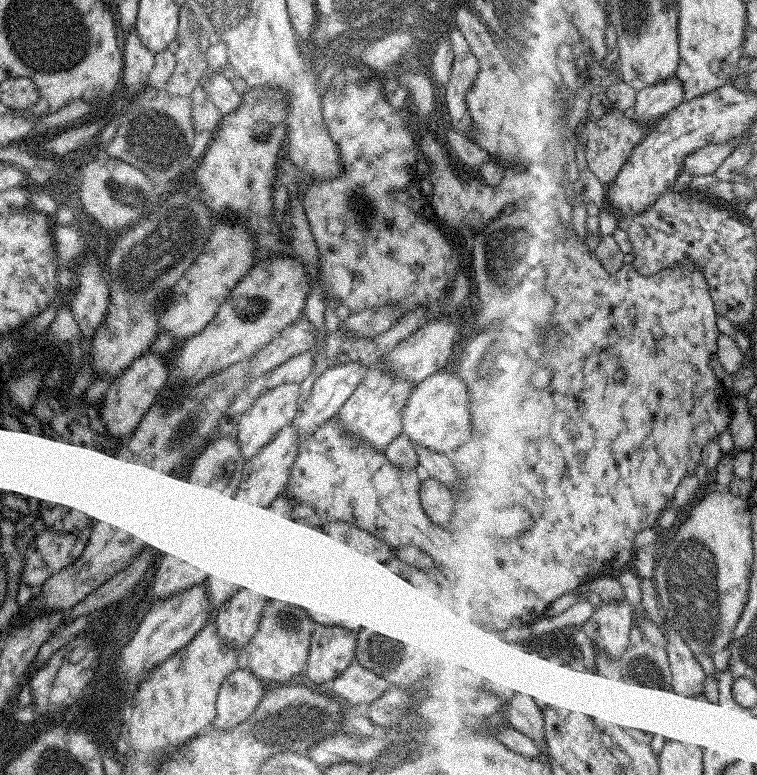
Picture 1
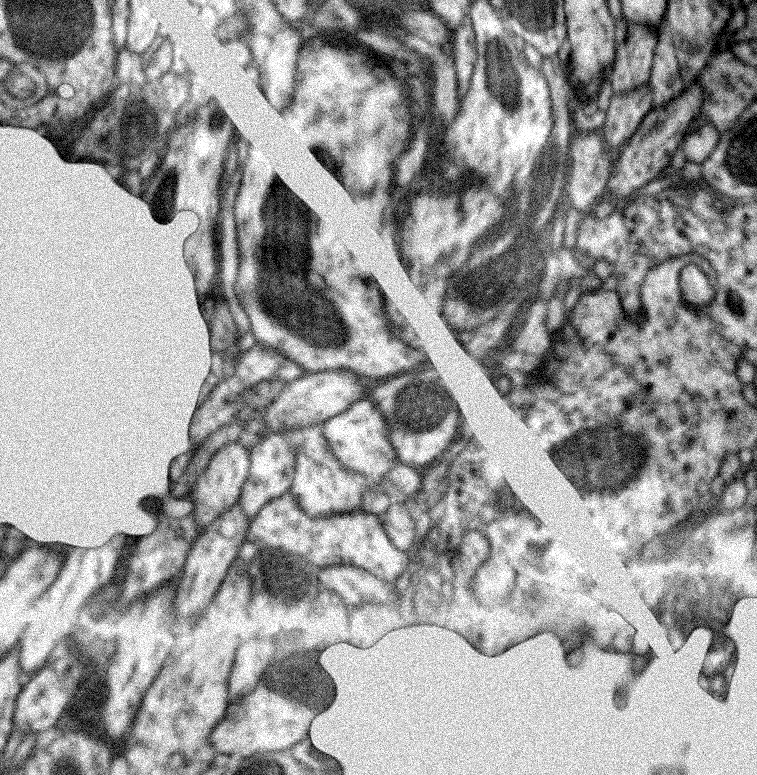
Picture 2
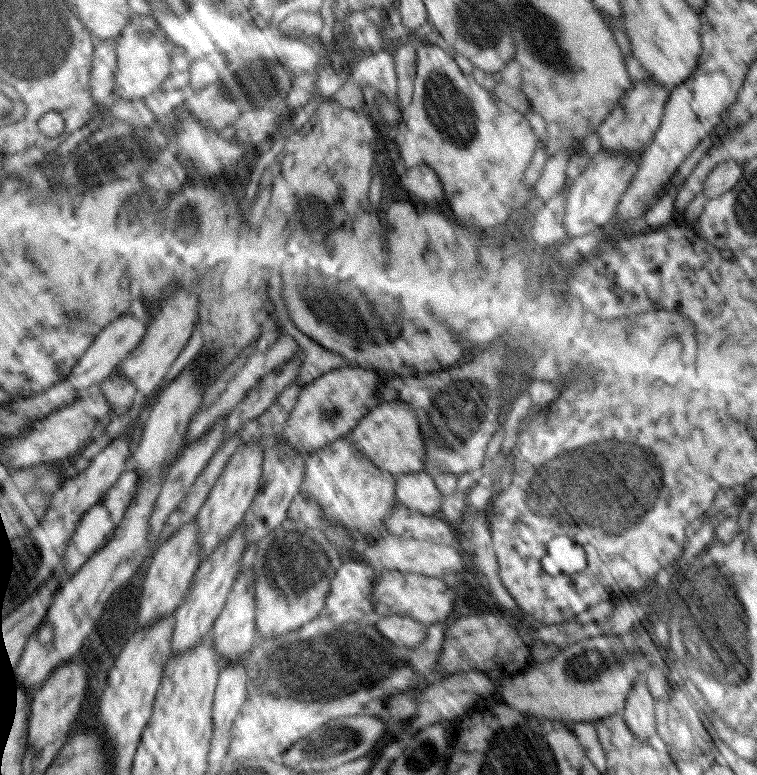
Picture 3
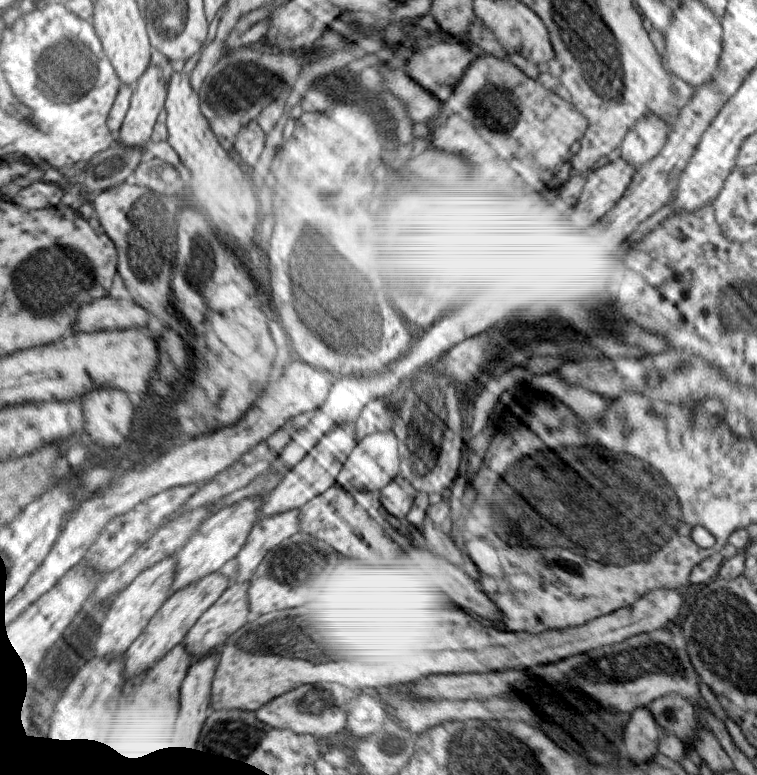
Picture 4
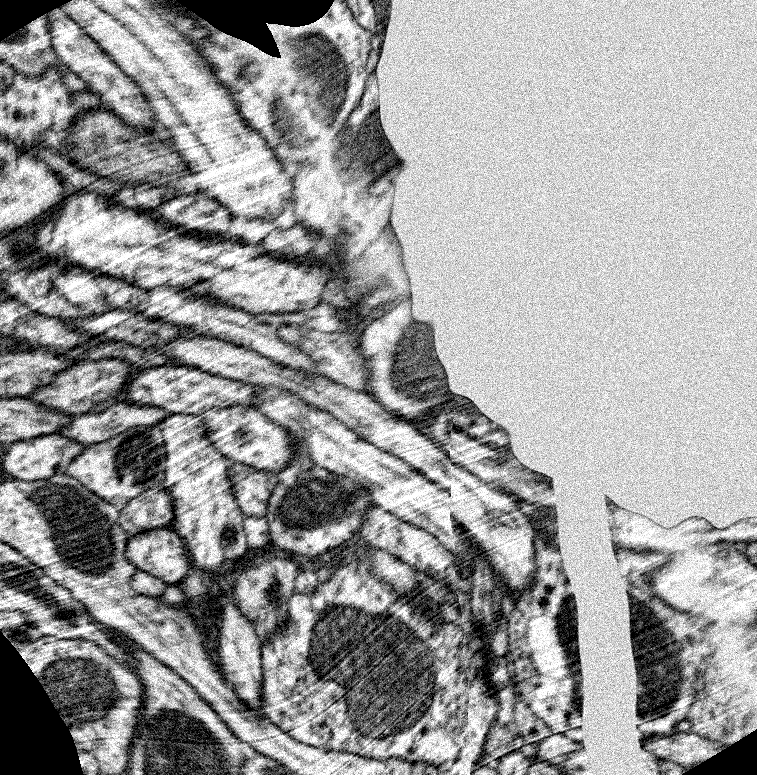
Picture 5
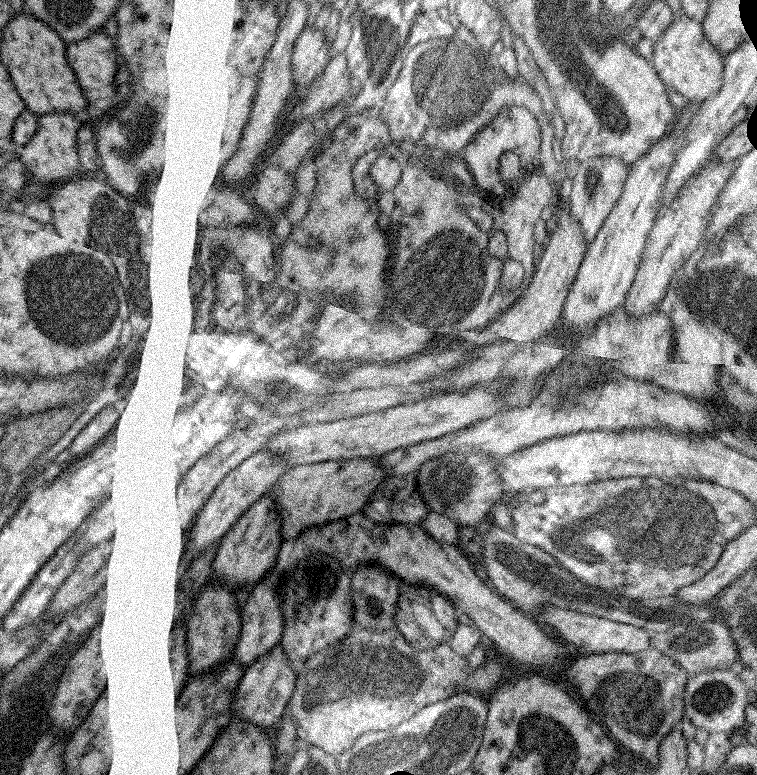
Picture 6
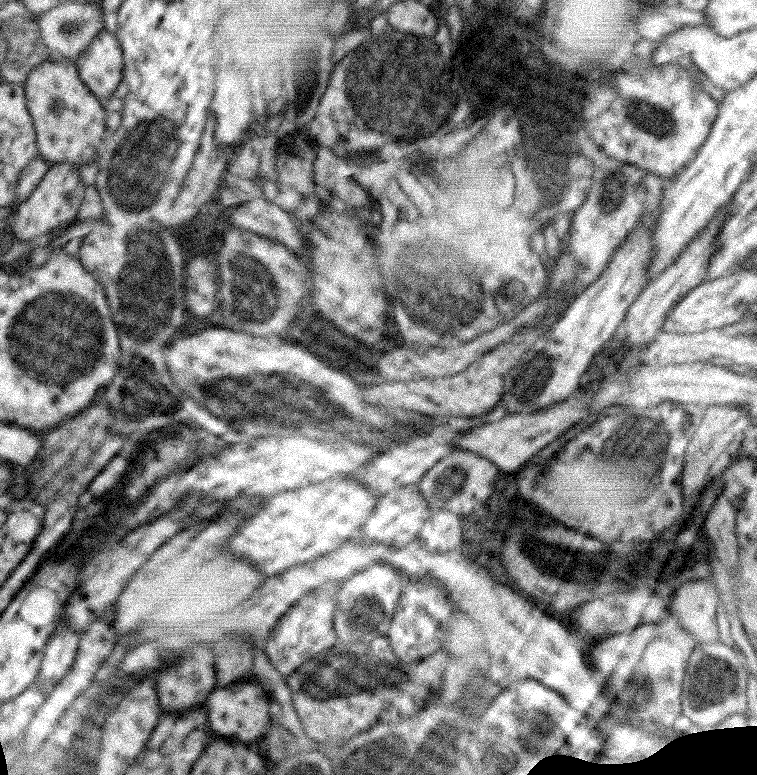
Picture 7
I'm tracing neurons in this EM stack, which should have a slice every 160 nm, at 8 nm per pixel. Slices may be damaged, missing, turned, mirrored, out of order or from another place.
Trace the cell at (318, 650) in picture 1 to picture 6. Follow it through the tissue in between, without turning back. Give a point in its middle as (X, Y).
(374, 593)

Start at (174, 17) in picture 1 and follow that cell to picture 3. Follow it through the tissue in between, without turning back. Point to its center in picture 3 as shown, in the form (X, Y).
(144, 50)

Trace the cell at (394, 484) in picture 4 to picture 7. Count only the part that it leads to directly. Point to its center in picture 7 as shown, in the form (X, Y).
(397, 519)

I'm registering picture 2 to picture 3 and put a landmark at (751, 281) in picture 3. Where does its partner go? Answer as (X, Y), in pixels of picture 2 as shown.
(754, 230)

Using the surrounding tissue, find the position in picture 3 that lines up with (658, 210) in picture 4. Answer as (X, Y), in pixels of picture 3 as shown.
(631, 240)

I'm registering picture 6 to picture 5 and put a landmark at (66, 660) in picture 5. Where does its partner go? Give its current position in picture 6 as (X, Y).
(516, 749)

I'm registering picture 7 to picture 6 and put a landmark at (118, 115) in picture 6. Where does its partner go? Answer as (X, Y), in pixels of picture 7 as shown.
(130, 138)

